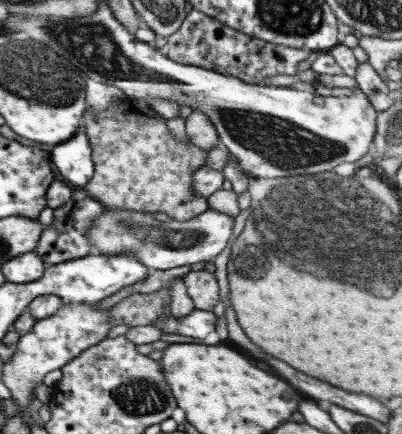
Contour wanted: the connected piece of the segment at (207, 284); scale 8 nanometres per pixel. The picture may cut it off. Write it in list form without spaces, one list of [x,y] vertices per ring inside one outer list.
[[[201,269],[190,270],[183,276],[188,297],[194,307],[202,311],[212,311],[212,307],[218,303],[218,284],[214,274]]]

